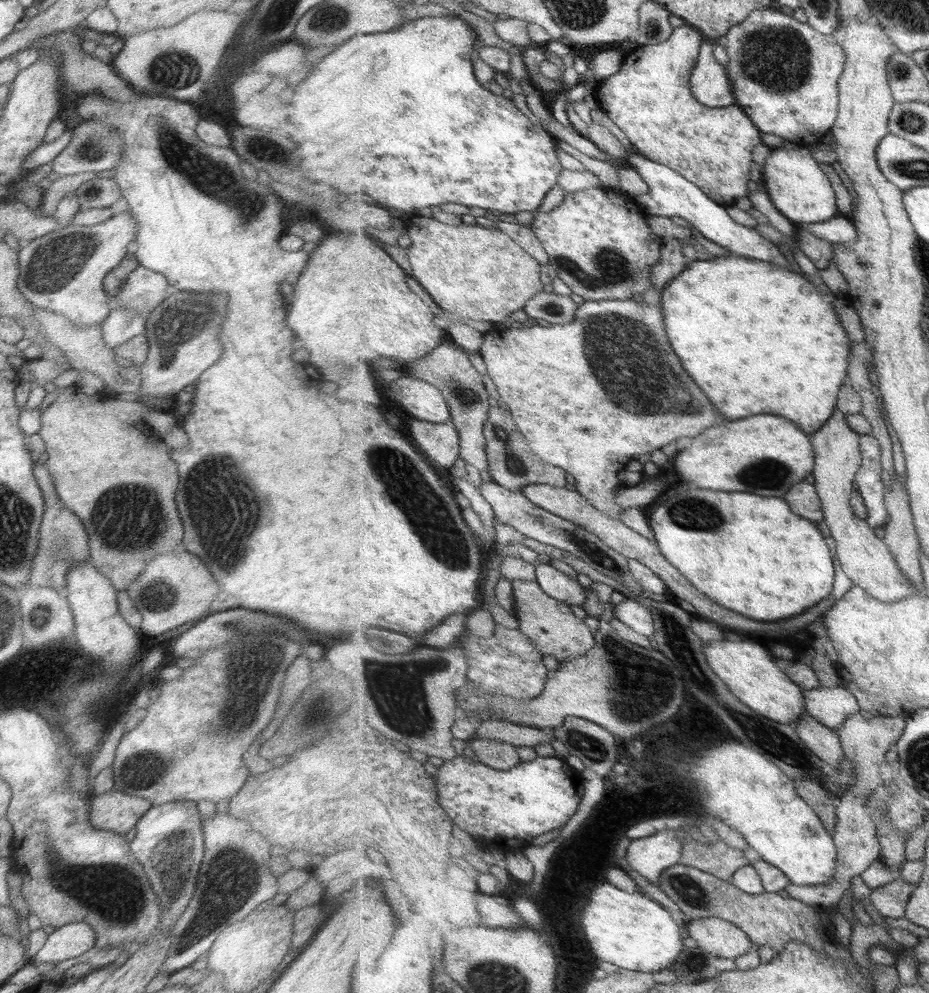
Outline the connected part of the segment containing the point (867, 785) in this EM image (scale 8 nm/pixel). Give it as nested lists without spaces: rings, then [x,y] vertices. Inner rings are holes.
[[[860,713],[850,716],[844,723],[842,730],[838,731],[847,756],[856,763],[856,778],[852,785],[844,788],[841,793],[838,816],[840,822],[836,826],[835,842],[839,848],[838,869],[835,880],[830,885],[798,886],[792,882],[788,885],[787,892],[791,897],[807,903],[808,905],[834,908],[852,888],[852,880],[856,876],[864,875],[874,862],[882,859],[882,844],[879,840],[879,825],[876,824],[874,812],[870,810],[870,797],[874,791],[884,785],[880,776],[880,764],[886,762],[886,754],[895,749],[896,745],[906,733],[908,721],[904,717],[888,717],[886,715],[866,718]]]

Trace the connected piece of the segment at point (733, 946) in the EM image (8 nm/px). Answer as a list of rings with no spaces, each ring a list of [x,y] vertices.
[[[722,918],[692,919],[689,920],[687,928],[700,947],[720,958],[738,960],[756,947],[743,928]]]

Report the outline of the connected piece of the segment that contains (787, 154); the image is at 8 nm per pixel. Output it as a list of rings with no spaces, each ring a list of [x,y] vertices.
[[[807,147],[773,148],[772,157],[764,165],[763,184],[775,207],[797,227],[831,221],[841,215],[834,183],[824,172],[822,163]]]

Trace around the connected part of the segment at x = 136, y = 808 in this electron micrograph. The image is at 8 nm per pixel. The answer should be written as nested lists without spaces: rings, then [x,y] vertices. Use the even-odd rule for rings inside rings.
[[[108,791],[92,796],[90,823],[97,830],[127,835],[136,822],[153,807],[145,798],[133,797],[122,791]]]

